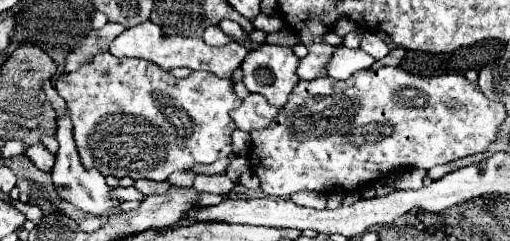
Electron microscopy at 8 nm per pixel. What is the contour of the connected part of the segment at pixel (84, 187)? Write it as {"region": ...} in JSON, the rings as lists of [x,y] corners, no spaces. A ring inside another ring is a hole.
{"region":[[[45,80],[41,86],[43,86],[43,92],[47,94],[51,106],[55,108],[55,112],[61,114],[61,116],[59,116],[59,126],[57,126],[57,136],[55,136],[55,138],[59,140],[59,154],[57,154],[57,158],[55,158],[55,168],[53,168],[53,172],[51,172],[51,178],[53,178],[53,184],[55,184],[57,194],[59,194],[63,200],[67,200],[67,202],[79,206],[83,212],[89,212],[89,214],[103,214],[103,212],[107,212],[107,210],[119,206],[121,202],[111,200],[111,196],[109,196],[111,188],[105,184],[105,176],[99,174],[99,172],[95,172],[95,170],[85,170],[85,168],[81,166],[81,160],[79,160],[79,156],[77,156],[77,148],[75,148],[75,142],[73,142],[71,120],[65,116],[65,102],[63,102],[63,98],[57,94],[57,90],[53,88],[53,84],[51,84],[49,80]]]}

